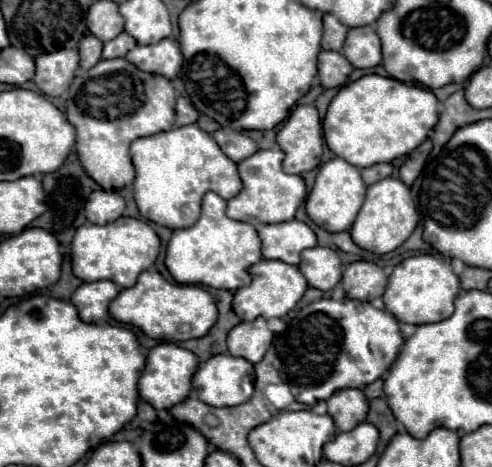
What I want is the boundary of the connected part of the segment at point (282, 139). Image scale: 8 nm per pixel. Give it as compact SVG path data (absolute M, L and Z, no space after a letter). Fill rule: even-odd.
M315 105L293 107L289 119L277 131L277 143L285 151L283 171L301 175L311 171L321 161L323 133Z

